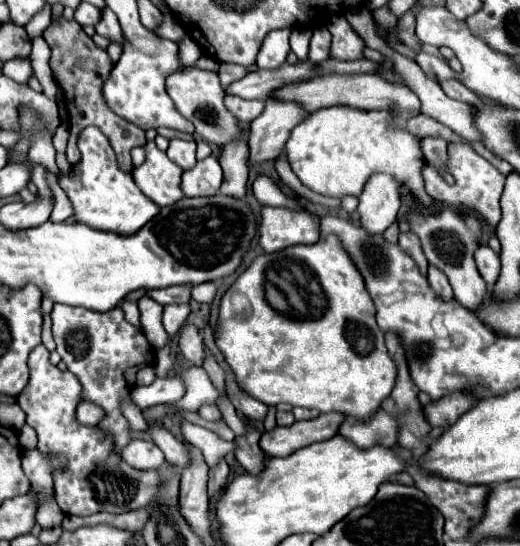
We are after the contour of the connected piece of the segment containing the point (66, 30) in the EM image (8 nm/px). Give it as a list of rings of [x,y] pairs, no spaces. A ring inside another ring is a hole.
[[[60,16],[58,20],[52,20],[52,24],[44,30],[44,40],[48,42],[50,50],[52,50],[52,58],[50,58],[50,68],[58,80],[58,84],[64,90],[64,102],[68,104],[68,124],[70,124],[70,138],[68,138],[68,148],[66,148],[66,158],[68,162],[74,166],[80,162],[80,150],[76,146],[78,134],[84,126],[98,126],[106,138],[110,140],[116,156],[118,156],[118,164],[124,172],[132,172],[132,158],[130,158],[130,150],[136,146],[144,146],[146,144],[146,136],[144,130],[126,122],[124,118],[120,118],[118,114],[114,114],[102,94],[102,86],[108,80],[108,74],[114,68],[114,62],[110,60],[108,52],[98,48],[92,38],[82,30],[82,26],[74,20],[66,20],[64,16]]]

